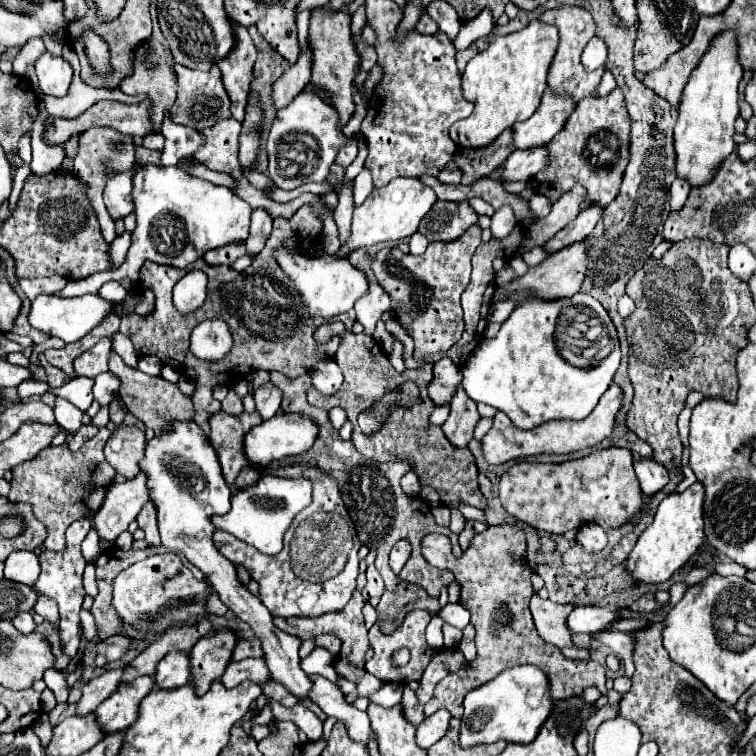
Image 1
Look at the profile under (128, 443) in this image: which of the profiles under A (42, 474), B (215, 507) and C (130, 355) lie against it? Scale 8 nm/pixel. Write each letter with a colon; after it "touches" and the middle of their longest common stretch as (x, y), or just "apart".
A: touches (106, 459)
B: touches (144, 456)
C: apart

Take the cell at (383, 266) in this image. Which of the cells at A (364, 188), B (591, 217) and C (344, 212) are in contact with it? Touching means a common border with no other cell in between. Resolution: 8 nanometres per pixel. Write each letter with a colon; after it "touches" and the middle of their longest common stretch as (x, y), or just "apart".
A: apart
B: apart
C: apart

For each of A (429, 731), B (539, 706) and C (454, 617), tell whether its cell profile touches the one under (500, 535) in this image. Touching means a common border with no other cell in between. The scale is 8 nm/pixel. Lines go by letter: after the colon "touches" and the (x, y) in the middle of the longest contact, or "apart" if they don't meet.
A: touches (439, 709)
B: touches (508, 669)
C: touches (466, 609)

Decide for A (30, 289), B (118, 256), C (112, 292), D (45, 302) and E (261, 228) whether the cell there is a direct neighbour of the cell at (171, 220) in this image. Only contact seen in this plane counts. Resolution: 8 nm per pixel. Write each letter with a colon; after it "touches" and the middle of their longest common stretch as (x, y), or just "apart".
A: touches (63, 287)
B: touches (126, 253)
C: touches (114, 281)
D: touches (74, 295)
E: touches (249, 225)

